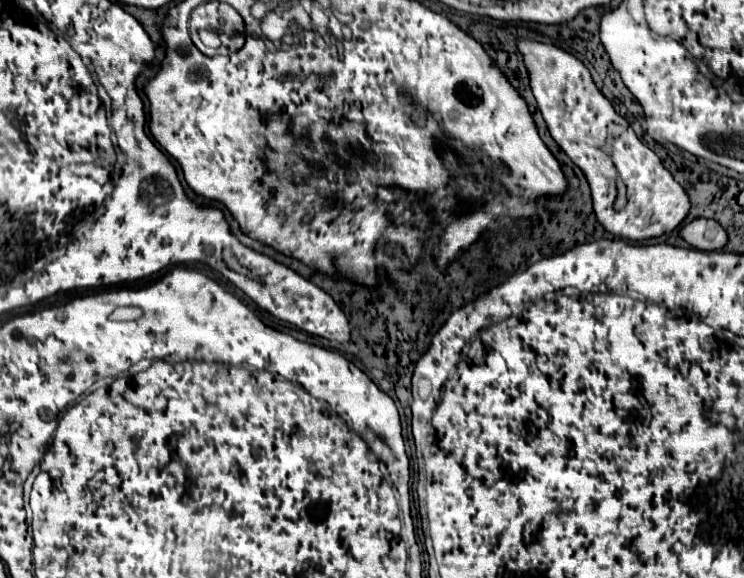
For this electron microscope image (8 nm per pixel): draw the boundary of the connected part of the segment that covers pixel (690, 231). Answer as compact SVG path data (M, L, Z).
M706 218L684 224L680 236L700 250L722 250L728 244L728 232L724 226L716 220Z

